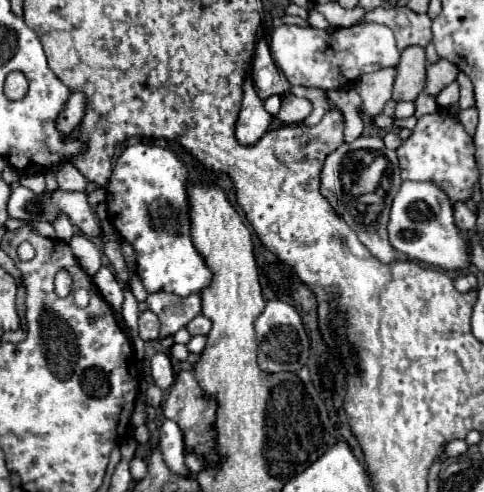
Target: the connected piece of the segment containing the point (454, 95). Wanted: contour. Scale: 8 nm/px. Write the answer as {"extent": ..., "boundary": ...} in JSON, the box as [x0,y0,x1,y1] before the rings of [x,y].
{"extent":[436,81,458,107],"boundary":[[[452,81],[446,89],[442,89],[442,93],[436,97],[440,107],[450,107],[450,103],[458,103],[458,83]]]}

